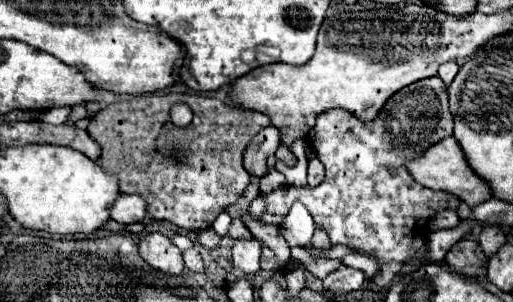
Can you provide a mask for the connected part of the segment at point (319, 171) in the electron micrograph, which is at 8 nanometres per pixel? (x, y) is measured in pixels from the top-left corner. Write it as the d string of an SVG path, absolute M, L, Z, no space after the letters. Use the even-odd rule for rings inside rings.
M309 160L307 168L307 183L309 186L318 186L325 177L325 168L320 160Z

